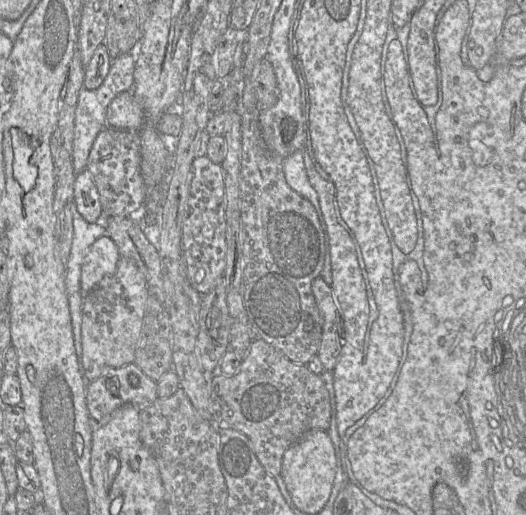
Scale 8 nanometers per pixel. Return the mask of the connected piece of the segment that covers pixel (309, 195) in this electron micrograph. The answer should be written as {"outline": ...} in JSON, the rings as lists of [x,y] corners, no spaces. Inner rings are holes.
{"outline":[[[302,151],[294,152],[284,160],[284,176],[287,184],[297,193],[308,199],[320,213],[317,193],[310,184]]]}

